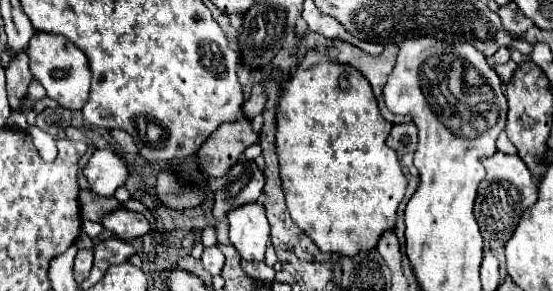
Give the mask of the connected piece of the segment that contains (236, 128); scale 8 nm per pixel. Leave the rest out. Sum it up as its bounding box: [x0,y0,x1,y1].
[199,117,259,179]

